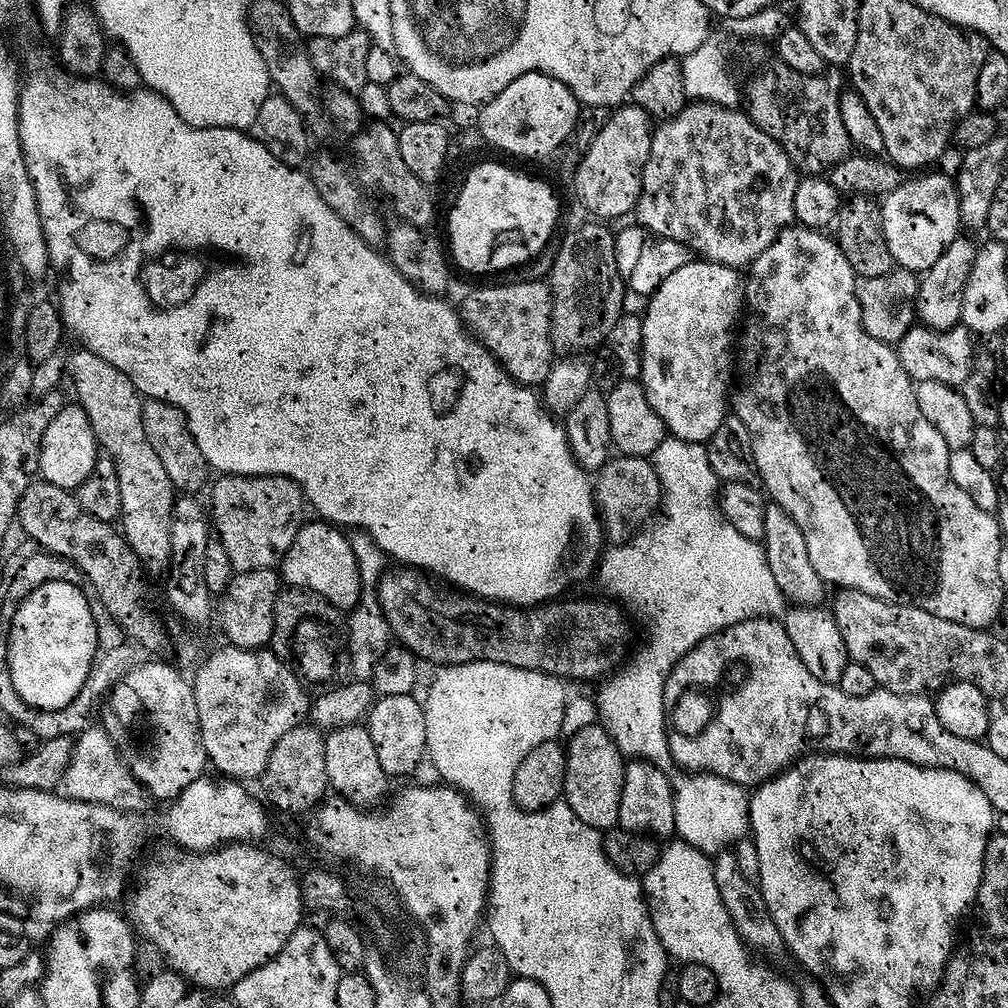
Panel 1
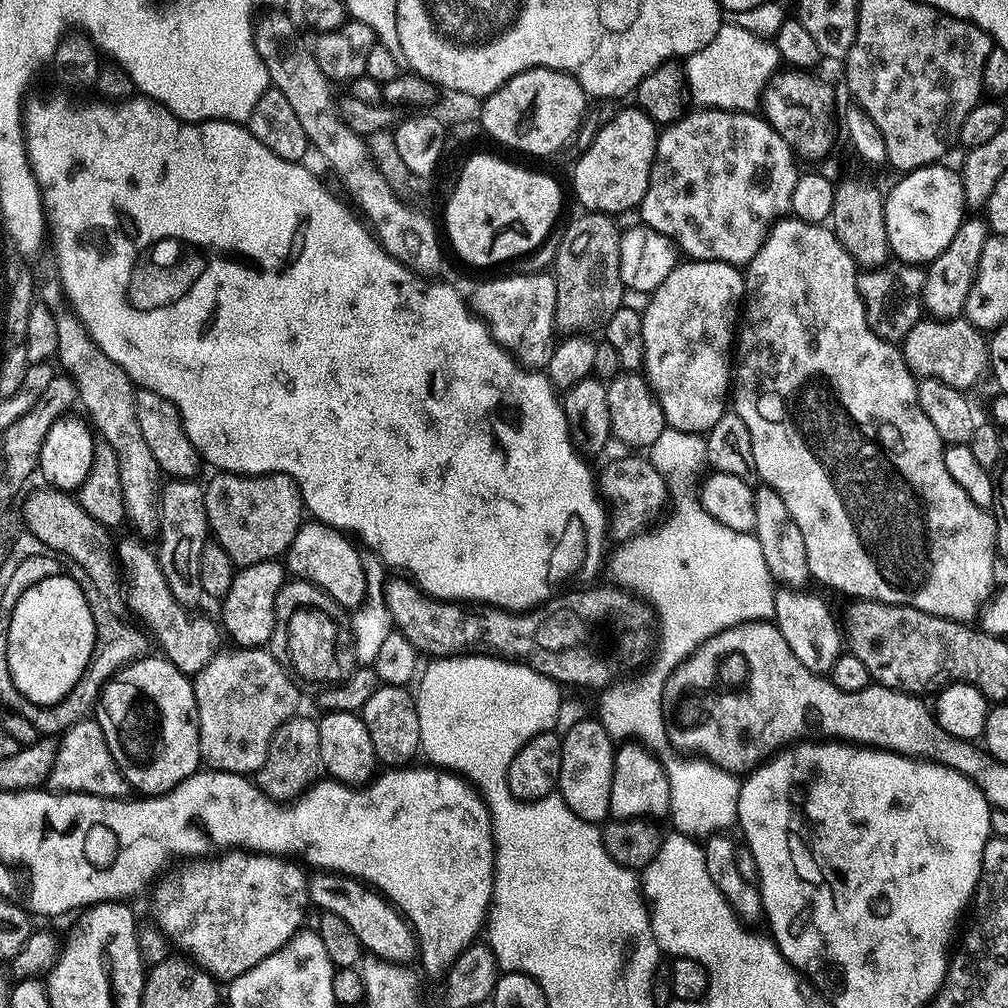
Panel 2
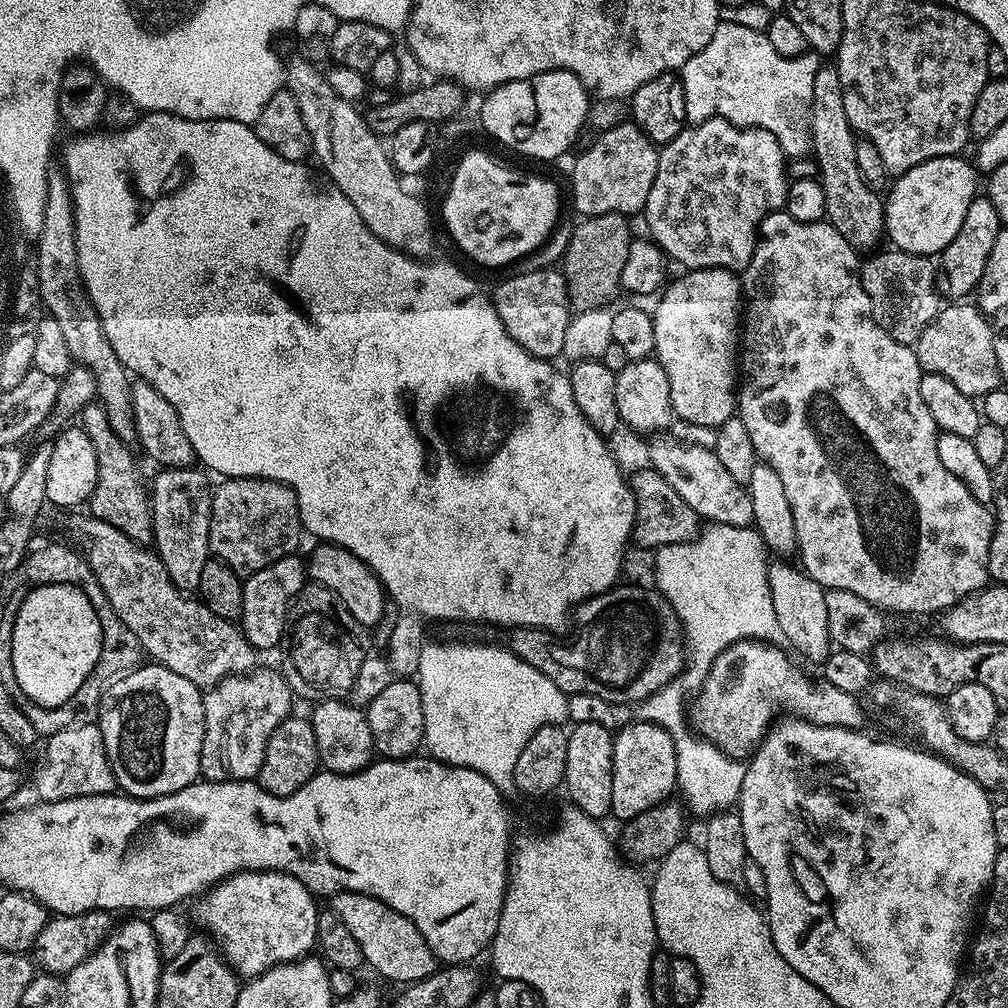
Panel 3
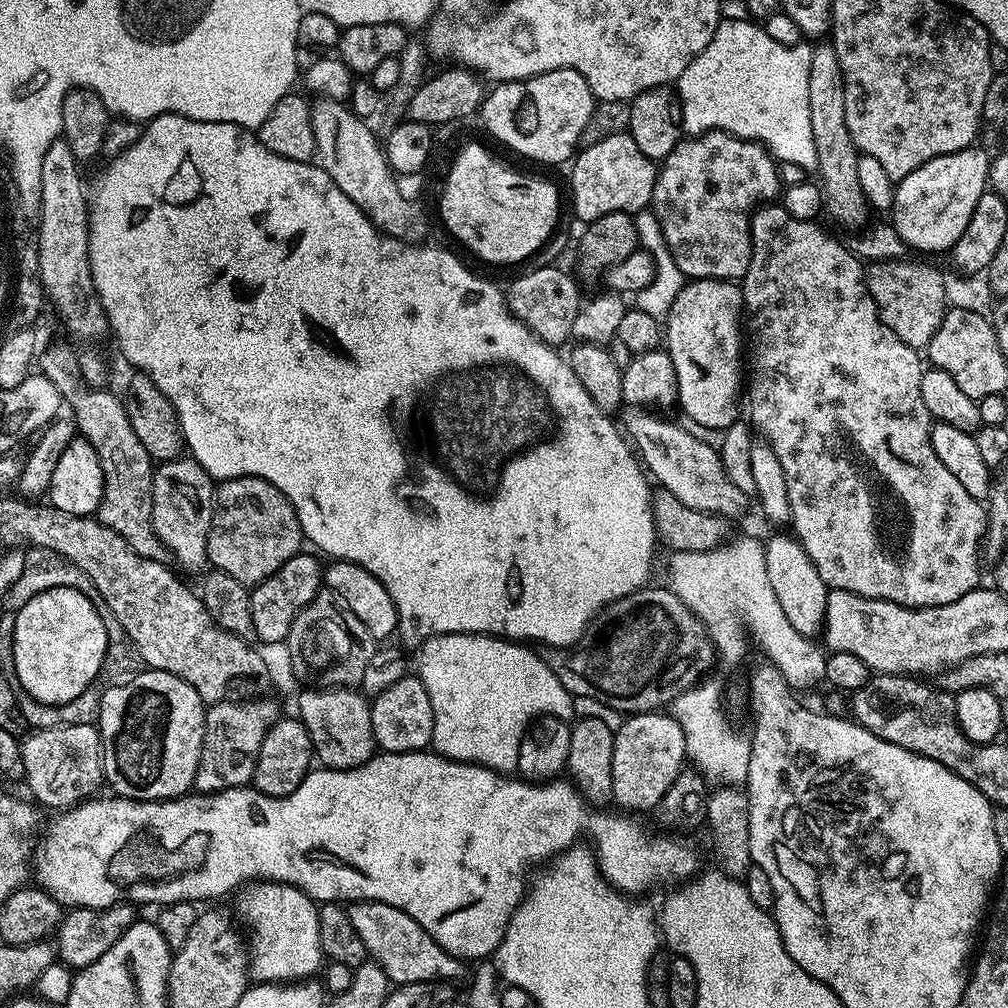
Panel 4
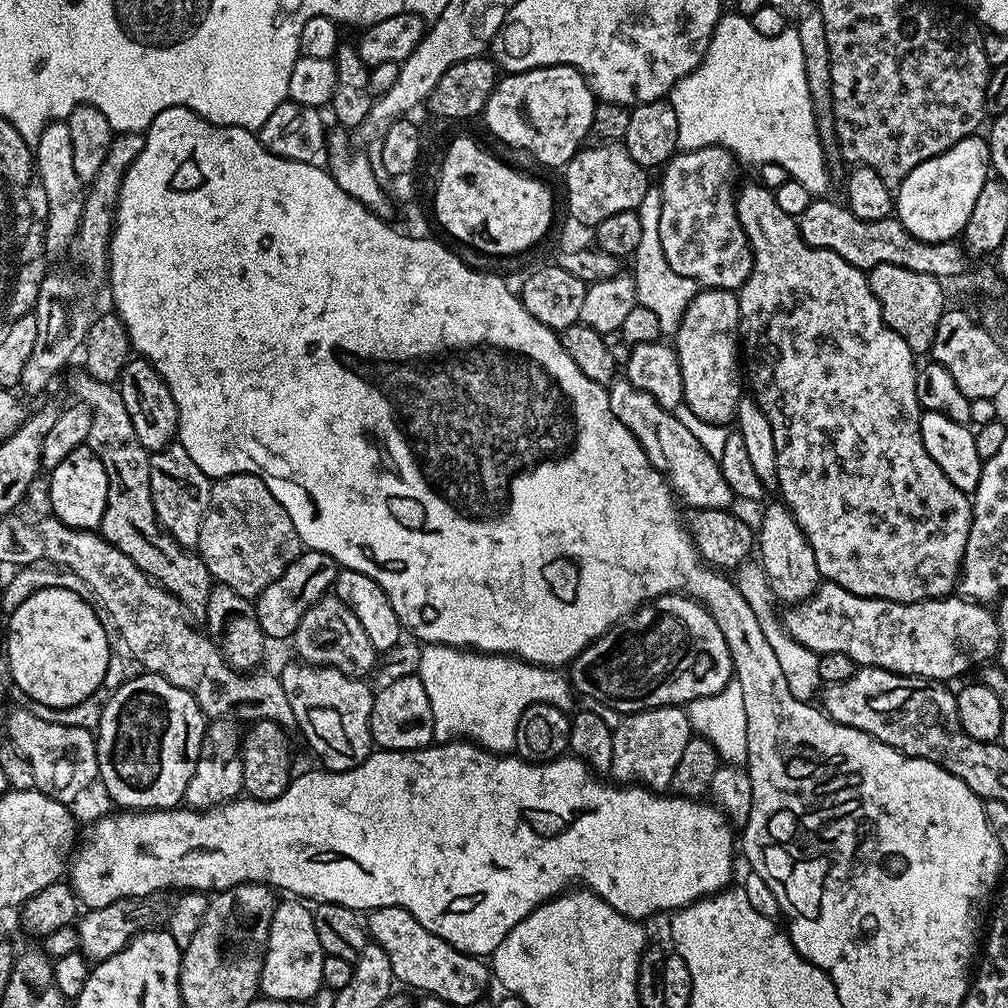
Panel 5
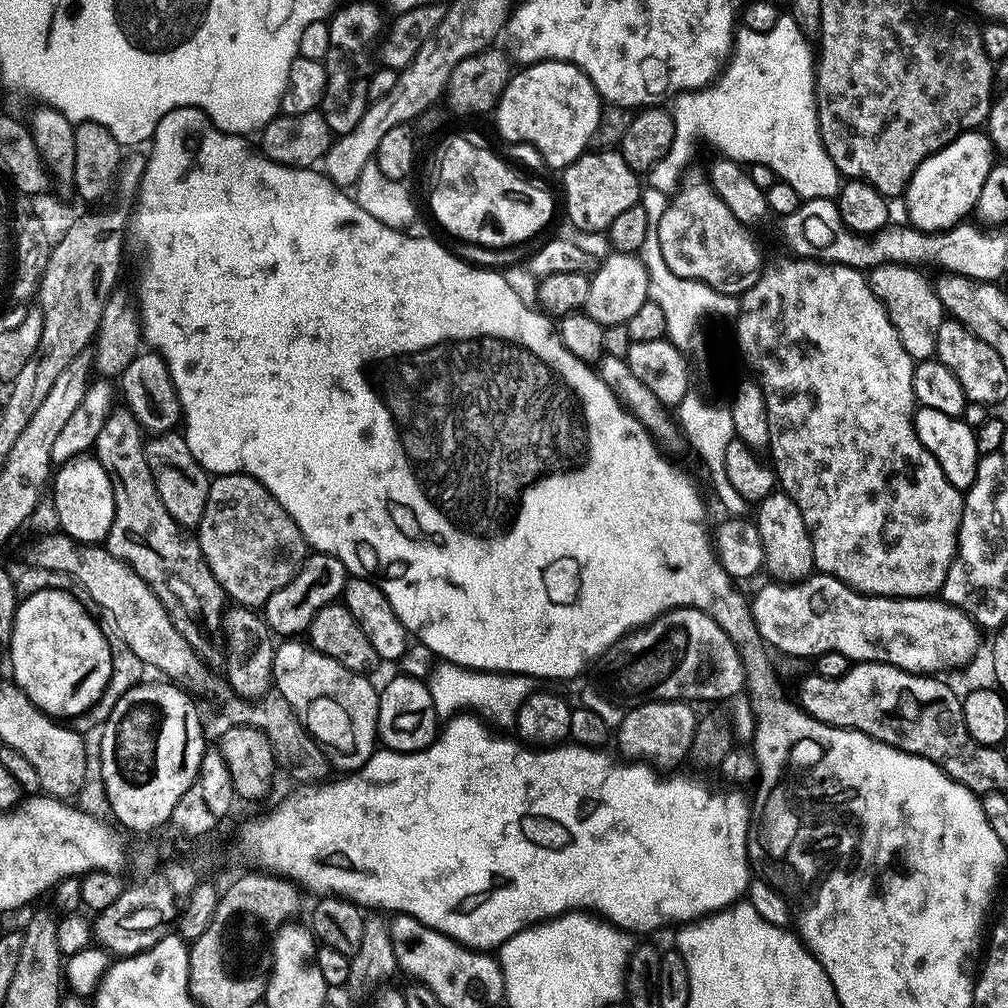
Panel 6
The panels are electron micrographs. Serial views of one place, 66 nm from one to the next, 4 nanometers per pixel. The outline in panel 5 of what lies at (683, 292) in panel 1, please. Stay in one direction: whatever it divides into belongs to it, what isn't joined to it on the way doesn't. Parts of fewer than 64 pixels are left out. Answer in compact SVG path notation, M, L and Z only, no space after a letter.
M704 288L697 291L695 298L689 305L686 306L685 313L682 314L680 325L678 326L674 335L674 347L676 350L676 357L682 366L682 386L684 387L684 403L683 407L694 410L694 414L698 414L698 418L702 418L706 422L714 422L715 424L722 424L725 426L731 425L736 418L736 411L738 410L738 402L742 395L740 389L740 368L736 365L736 356L738 360L738 333L740 330L740 298L735 291L726 288Z

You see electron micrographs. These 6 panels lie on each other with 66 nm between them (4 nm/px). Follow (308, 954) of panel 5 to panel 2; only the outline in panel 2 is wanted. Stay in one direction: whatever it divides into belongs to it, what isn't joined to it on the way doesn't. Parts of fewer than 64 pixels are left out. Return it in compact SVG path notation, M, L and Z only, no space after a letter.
M232 850L219 858L208 858L197 864L200 864L197 868L190 869L157 894L152 904L152 916L156 919L155 927L169 941L175 944L176 940L177 946L189 952L193 956L191 959L217 981L231 982L246 974L246 970L258 966L258 962L279 948L286 947L305 927L304 907L309 907L310 901L305 869L299 863L279 856Z

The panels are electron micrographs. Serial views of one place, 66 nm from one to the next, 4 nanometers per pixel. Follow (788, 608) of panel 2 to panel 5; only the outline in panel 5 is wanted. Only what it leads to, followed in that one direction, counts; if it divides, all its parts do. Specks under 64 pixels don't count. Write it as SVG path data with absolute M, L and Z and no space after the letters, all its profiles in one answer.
M777 502L768 508L768 513L758 524L758 563L763 568L773 597L785 605L795 606L810 599L822 583L818 562L814 562L814 550L806 538L804 529L792 517L787 504Z

